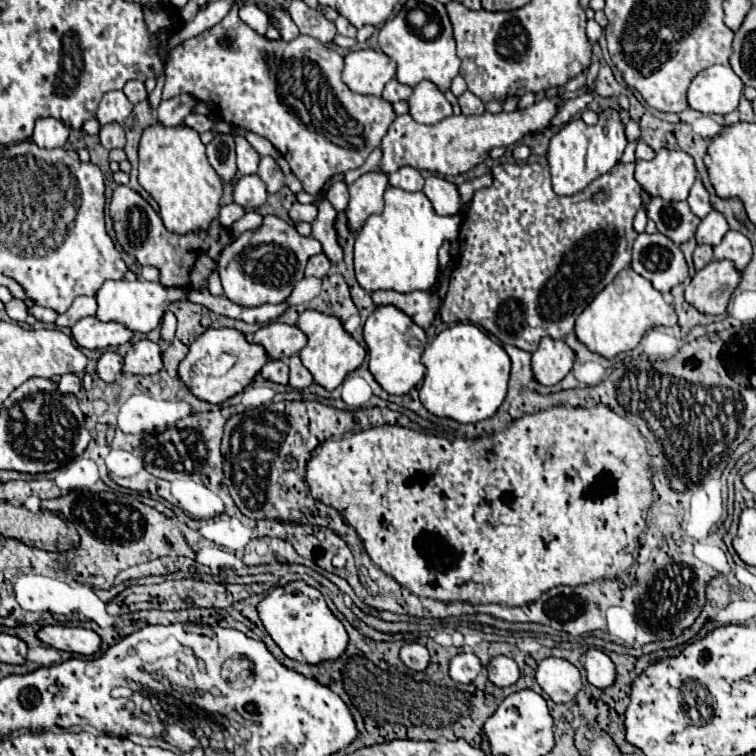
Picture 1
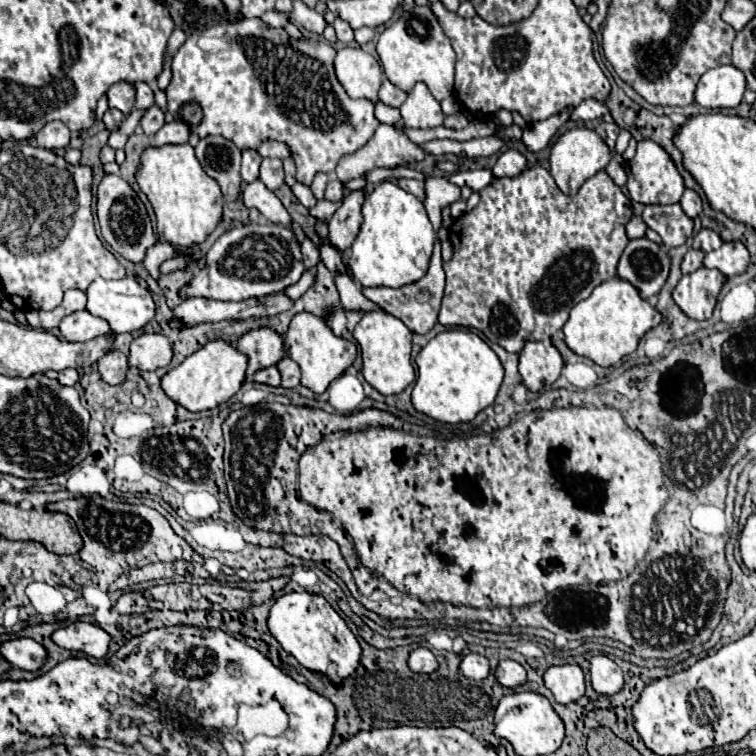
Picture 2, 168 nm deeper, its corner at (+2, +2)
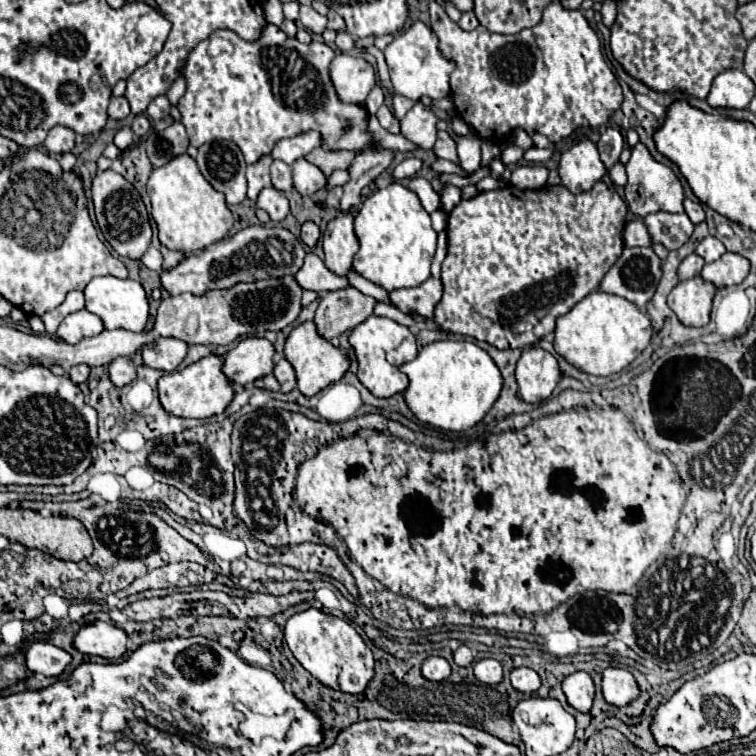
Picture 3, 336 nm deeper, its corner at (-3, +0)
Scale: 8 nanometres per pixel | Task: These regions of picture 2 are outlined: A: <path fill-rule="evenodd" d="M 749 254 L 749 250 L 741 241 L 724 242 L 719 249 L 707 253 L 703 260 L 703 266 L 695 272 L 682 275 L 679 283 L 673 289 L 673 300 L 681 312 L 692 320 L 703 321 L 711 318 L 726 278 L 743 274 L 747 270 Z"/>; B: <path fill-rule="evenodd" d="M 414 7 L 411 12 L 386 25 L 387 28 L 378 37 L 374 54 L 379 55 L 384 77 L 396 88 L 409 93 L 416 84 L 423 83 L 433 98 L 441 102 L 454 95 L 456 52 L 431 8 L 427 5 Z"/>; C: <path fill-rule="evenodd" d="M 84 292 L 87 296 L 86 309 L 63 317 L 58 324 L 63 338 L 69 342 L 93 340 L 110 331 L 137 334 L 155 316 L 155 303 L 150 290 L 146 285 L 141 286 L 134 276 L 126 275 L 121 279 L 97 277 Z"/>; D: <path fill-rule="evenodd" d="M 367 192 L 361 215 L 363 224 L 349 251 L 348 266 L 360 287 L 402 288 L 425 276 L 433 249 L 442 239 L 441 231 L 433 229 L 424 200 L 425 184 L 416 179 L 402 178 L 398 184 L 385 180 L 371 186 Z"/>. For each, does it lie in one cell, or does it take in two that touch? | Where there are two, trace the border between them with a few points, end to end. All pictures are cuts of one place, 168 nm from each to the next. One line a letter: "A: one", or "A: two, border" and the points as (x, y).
A: two, border (703, 266), (718, 269), (726, 277)
B: one
C: two, border (86, 309), (94, 315), (102, 317), (108, 323), (110, 330)
D: two, border (397, 184), (406, 191), (410, 191), (423, 202)

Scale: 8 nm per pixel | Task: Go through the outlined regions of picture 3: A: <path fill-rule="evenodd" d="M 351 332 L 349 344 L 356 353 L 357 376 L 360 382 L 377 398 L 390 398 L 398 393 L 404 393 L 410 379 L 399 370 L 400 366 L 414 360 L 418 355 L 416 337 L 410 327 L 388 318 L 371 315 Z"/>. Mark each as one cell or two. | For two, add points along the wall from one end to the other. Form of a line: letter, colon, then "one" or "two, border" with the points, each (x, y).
A: one

